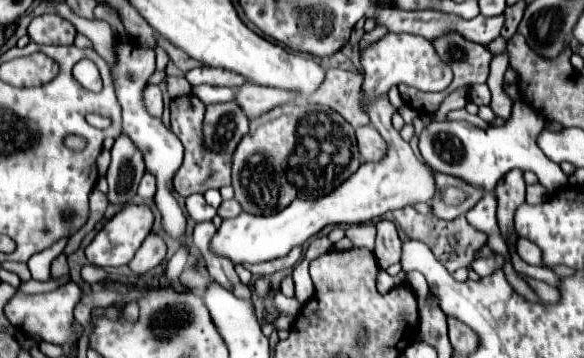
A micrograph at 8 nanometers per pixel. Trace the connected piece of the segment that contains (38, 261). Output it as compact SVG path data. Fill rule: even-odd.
M60 238L60 246L58 246L58 244L56 244L56 246L50 246L48 250L38 252L38 254L34 254L34 256L28 260L28 268L30 268L30 272L32 272L32 278L36 278L36 280L50 280L50 278L52 278L52 276L50 276L50 262L52 262L58 254L62 254L66 242L68 242L68 238Z

